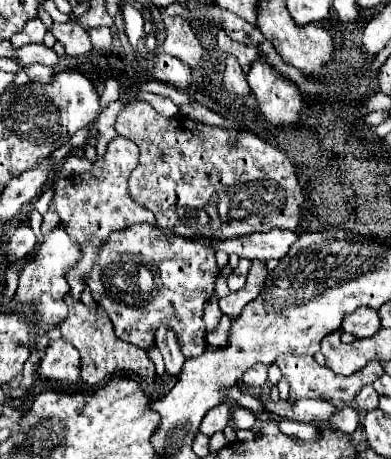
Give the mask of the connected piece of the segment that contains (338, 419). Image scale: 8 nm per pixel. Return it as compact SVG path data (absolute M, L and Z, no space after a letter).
M343 406L343 408L339 408L339 410L331 416L331 420L329 420L331 428L337 428L337 430L343 432L343 434L355 432L357 426L359 426L359 422L361 422L361 414L359 414L359 410L353 408L353 406Z

